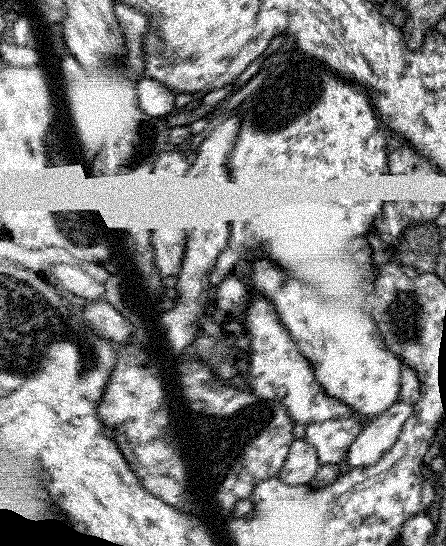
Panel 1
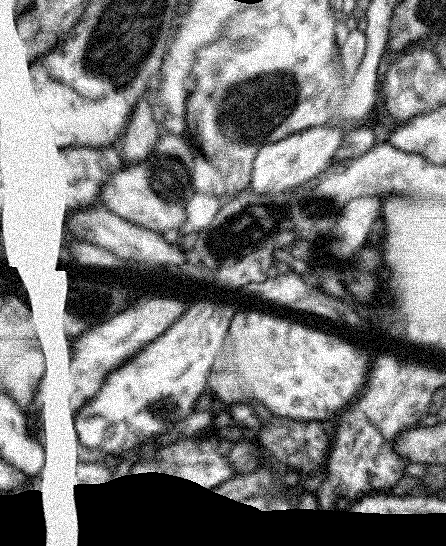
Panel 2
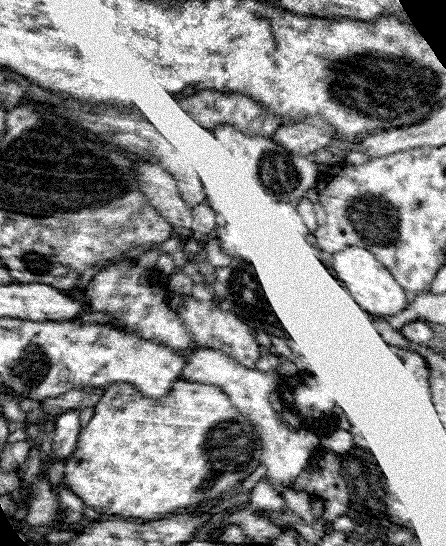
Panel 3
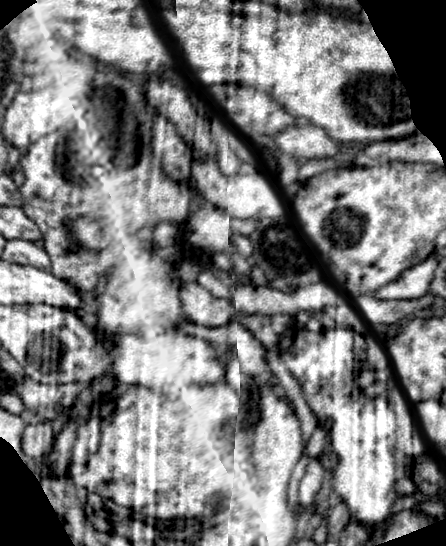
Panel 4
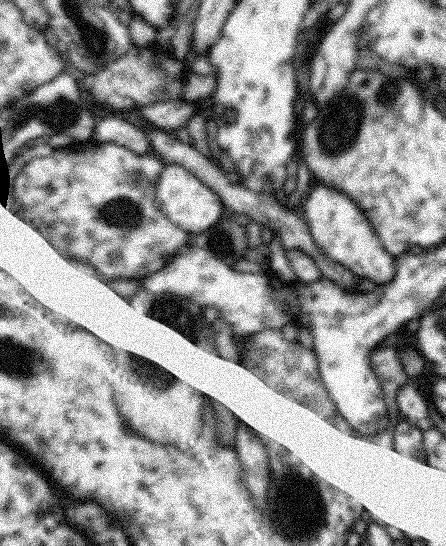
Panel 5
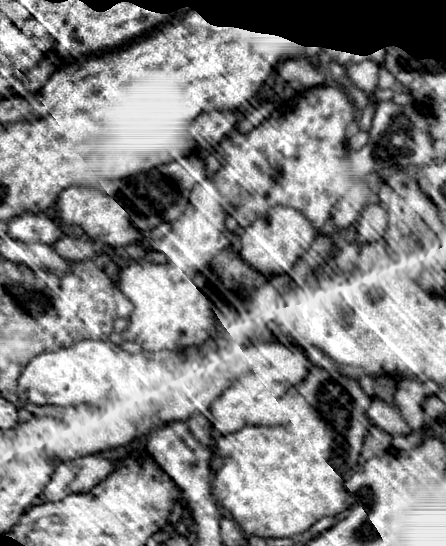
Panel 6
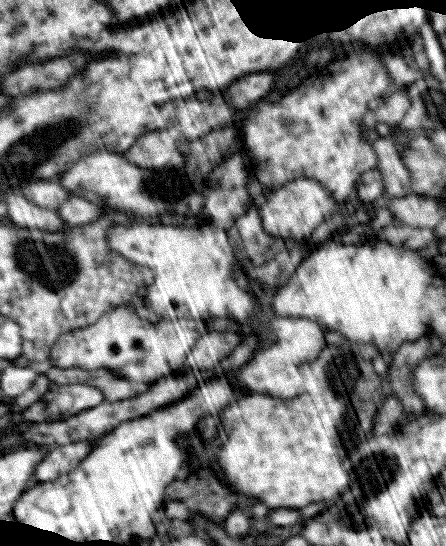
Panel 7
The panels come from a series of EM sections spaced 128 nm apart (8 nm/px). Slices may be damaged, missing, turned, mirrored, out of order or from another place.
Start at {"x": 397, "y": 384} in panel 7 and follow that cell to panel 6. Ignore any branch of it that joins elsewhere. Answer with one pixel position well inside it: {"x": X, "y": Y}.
{"x": 409, "y": 397}

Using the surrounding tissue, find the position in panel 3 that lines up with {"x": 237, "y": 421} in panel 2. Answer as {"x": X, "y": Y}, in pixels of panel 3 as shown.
{"x": 44, "y": 435}

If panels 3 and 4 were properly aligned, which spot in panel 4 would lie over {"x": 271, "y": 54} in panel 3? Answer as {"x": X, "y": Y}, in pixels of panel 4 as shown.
{"x": 269, "y": 52}

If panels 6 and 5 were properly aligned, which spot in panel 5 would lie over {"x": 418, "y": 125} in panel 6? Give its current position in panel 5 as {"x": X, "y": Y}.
{"x": 36, "y": 89}

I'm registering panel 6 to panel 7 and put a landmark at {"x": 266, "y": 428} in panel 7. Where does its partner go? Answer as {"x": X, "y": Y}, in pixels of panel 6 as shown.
{"x": 263, "y": 450}

